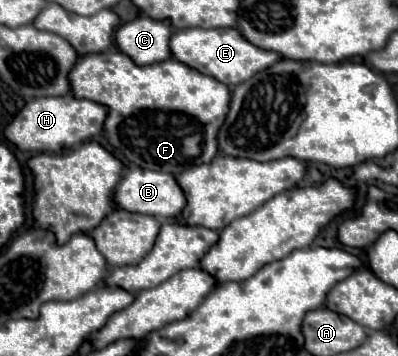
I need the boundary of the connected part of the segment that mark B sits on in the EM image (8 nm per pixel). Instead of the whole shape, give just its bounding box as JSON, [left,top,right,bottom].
[113,167,185,219]

